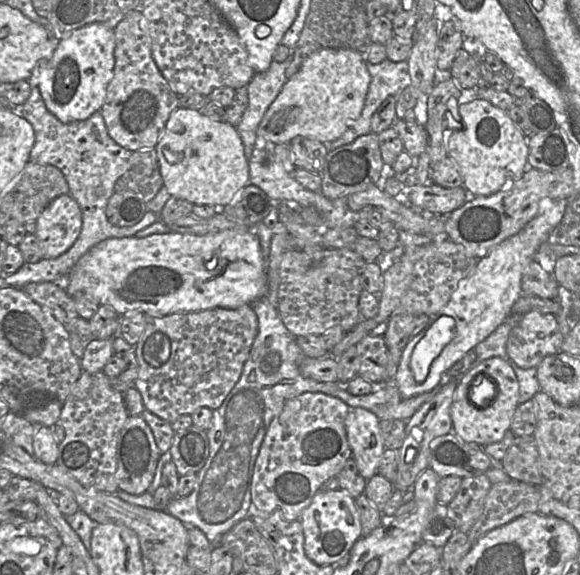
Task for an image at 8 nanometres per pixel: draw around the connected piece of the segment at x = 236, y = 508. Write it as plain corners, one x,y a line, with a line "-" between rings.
279,221
274,228
263,222
253,227
260,241
263,256
267,260
267,289
264,296
252,304
258,318
258,333
251,347
241,376
219,408
212,411
212,423
206,430
209,440
209,456
205,465
197,472
197,482
193,491
185,497
173,497
167,504
165,512
179,519
188,529
199,528
212,546
217,546
224,533
229,531
240,520
250,517
252,508
252,478
254,464
271,421
278,416
285,403
305,392
320,392
344,401
350,408
361,407
374,413
380,420
401,419
408,421
412,415
429,400
432,393
424,393
411,398
403,398
394,382
375,385
375,390
367,395
352,395
345,385
334,382
318,382
304,377
299,368
304,356
296,342
296,337
285,327
277,310
279,287
279,265
286,251
287,230

